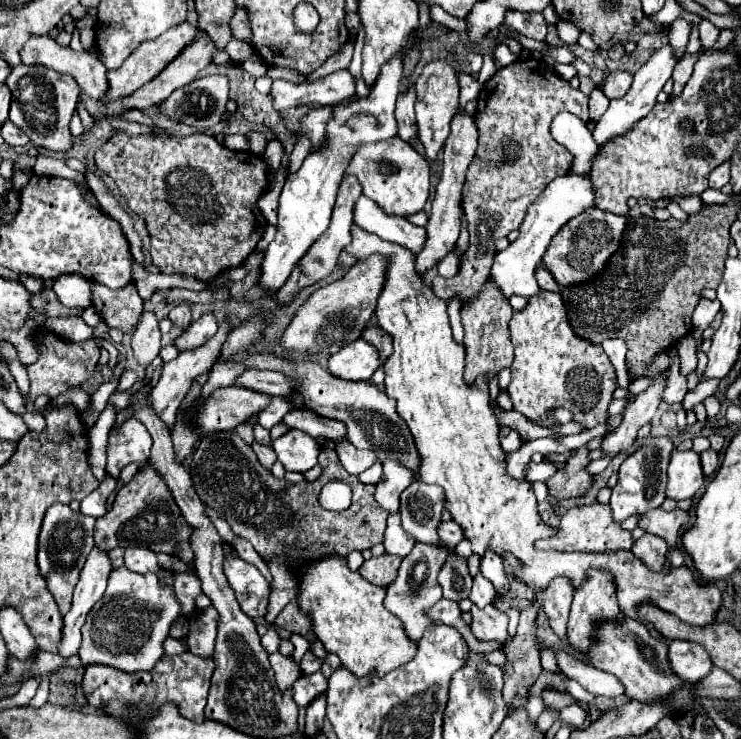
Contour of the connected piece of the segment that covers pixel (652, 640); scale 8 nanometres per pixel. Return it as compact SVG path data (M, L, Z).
M620 617L616 621L598 621L592 629L592 645L582 655L588 665L616 675L630 699L654 701L656 697L664 697L664 693L672 693L672 689L690 685L678 677L672 677L666 653L668 645L654 637L644 623L630 617Z

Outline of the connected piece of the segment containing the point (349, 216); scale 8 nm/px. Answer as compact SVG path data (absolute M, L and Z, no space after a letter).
M346 175L342 185L340 185L340 193L336 197L336 205L334 205L334 213L332 213L332 221L330 221L330 227L320 235L320 239L308 249L308 253L298 261L296 269L292 271L290 279L286 281L284 289L280 289L278 293L278 301L280 305L288 305L292 301L292 295L296 295L302 287L306 285L312 285L324 277L328 277L332 273L332 269L336 267L336 261L338 261L338 255L340 251L352 241L352 219L354 219L354 205L356 205L356 197L362 195L362 187L360 187L360 181L354 177L354 175Z

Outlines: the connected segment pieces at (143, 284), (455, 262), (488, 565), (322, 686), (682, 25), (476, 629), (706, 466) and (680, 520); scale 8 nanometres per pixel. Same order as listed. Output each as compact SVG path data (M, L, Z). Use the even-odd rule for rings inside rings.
M136 259L132 261L132 273L134 273L134 285L142 299L150 299L154 291L170 291L174 287L184 287L182 277L176 275L162 275L162 273L148 273Z
M454 247L444 259L438 262L438 273L445 278L451 278L458 273L459 257L457 256L457 247Z
M488 549L480 561L480 571L486 579L490 579L496 587L496 591L500 591L502 595L508 593L510 585L504 577L504 567L502 567L502 559L498 557L498 553L492 553L492 549Z
M318 671L314 675L302 675L294 687L292 687L292 693L294 693L294 701L298 707L306 707L312 699L316 699L318 695L322 695L328 687L328 679Z
M678 17L670 25L670 31L668 31L670 45L674 47L678 59L682 59L682 55L684 55L684 49L686 49L686 43L688 43L688 35L690 35L690 23L684 17Z
M476 605L470 609L472 623L470 629L480 641L506 641L508 637L508 617L502 611L480 611Z
M712 449L702 451L702 453L700 453L700 461L702 461L702 471L704 471L704 475L710 477L710 475L716 471L716 467L718 467L718 453L712 451Z
M656 507L646 511L644 515L638 515L638 527L648 533L664 537L670 547L676 545L678 531L686 523L688 523L688 513L678 507L674 511L664 511L662 507Z

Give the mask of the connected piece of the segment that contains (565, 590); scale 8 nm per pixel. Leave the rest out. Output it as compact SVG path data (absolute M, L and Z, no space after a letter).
M556 577L548 585L542 597L542 609L550 619L550 627L560 639L566 637L566 623L568 623L572 595L574 595L572 581L568 577Z

